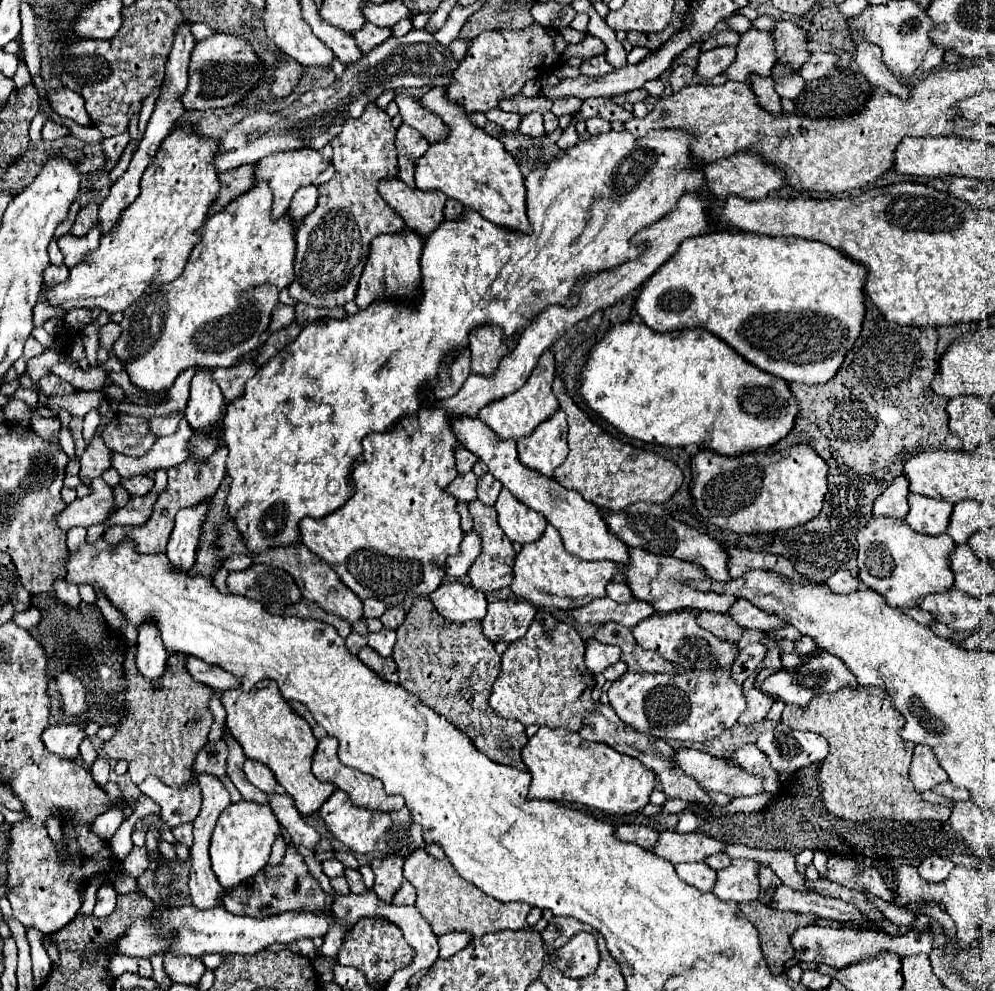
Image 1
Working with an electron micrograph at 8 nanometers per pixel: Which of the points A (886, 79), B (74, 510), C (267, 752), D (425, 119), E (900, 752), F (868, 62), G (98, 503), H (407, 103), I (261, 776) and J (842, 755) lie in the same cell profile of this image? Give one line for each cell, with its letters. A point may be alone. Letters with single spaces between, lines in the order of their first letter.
A F
B G
C
D H
E J
I

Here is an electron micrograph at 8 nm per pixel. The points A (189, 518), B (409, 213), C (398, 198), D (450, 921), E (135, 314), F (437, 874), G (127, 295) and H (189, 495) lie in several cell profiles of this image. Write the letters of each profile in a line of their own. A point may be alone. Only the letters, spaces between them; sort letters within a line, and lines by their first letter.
A
B C
D F
E
G
H

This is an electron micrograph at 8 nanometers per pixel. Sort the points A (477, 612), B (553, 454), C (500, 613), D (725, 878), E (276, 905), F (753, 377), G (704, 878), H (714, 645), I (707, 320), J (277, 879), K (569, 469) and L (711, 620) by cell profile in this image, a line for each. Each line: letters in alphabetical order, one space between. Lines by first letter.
A
B
C
D
E J
F
G
H
I
K
L

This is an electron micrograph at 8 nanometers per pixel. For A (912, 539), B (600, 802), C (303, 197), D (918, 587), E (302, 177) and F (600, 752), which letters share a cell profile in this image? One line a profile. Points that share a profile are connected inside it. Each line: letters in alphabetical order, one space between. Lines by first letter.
A D
B F
C
E

